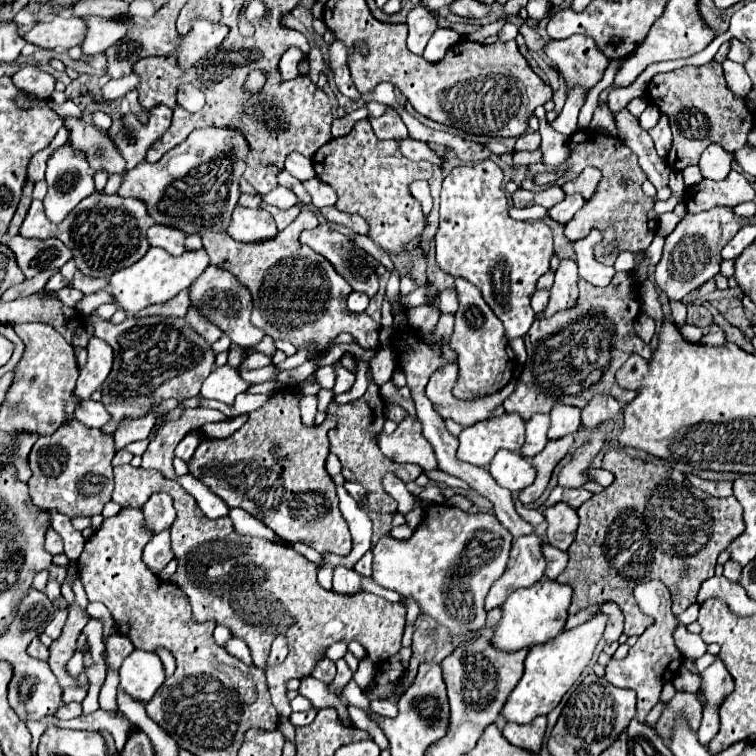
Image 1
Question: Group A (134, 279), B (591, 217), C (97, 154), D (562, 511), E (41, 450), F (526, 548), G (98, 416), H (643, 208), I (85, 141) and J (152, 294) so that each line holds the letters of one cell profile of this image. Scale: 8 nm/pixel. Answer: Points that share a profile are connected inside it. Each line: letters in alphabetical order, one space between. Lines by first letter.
A J
B H
C I
D
E
F
G

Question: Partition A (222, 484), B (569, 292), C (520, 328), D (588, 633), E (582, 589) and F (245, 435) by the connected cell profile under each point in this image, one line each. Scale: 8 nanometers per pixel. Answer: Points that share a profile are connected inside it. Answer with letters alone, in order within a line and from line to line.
A F
B
C
D
E

